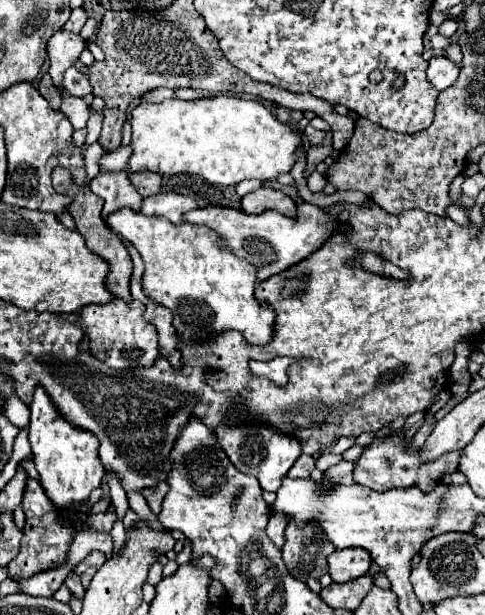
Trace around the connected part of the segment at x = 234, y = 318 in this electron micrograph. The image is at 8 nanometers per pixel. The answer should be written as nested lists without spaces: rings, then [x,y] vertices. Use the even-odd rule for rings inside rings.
[[[129,208],[111,214],[107,224],[139,250],[145,264],[143,290],[173,312],[173,326],[181,338],[209,340],[225,330],[239,330],[249,344],[269,344],[273,340],[275,310],[255,298],[255,266],[221,250],[207,226],[189,222],[173,226],[165,218],[145,216]]]

